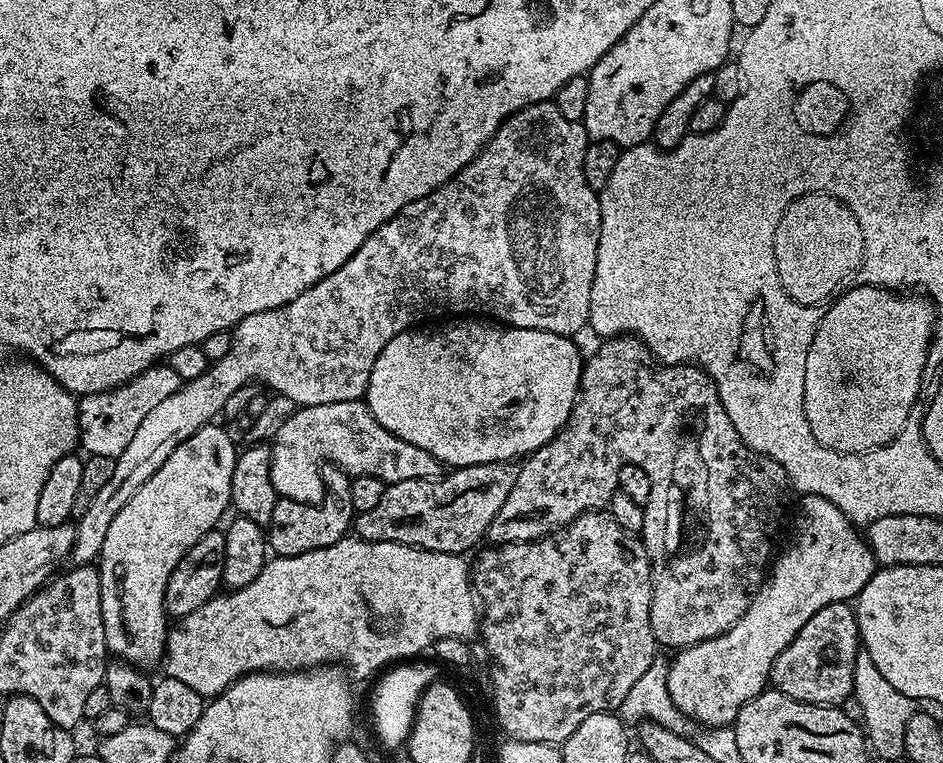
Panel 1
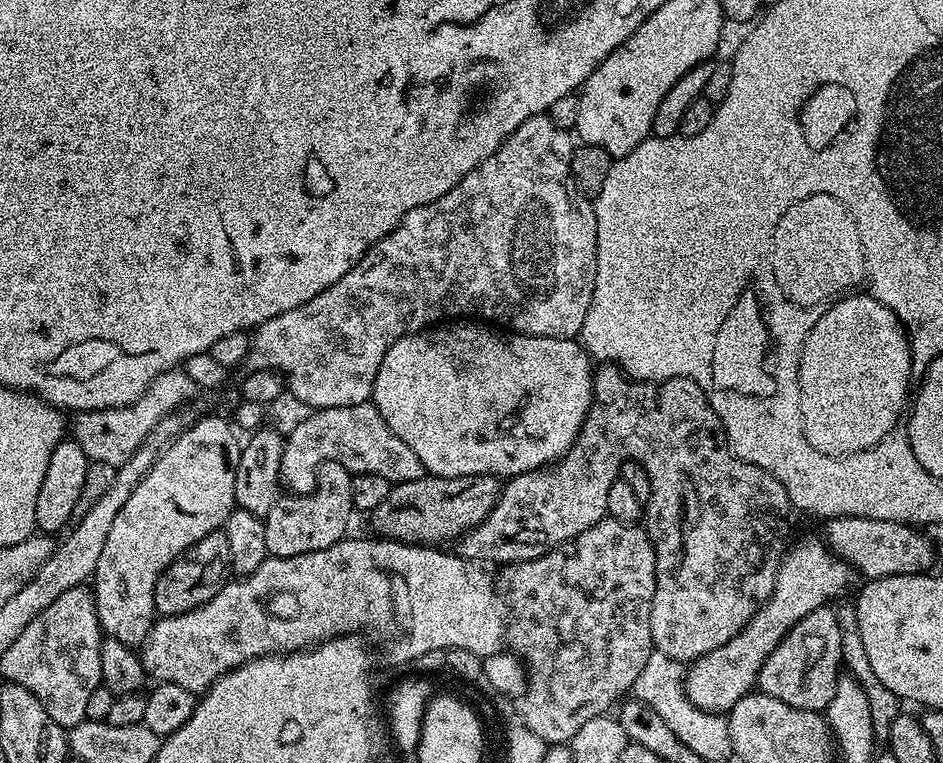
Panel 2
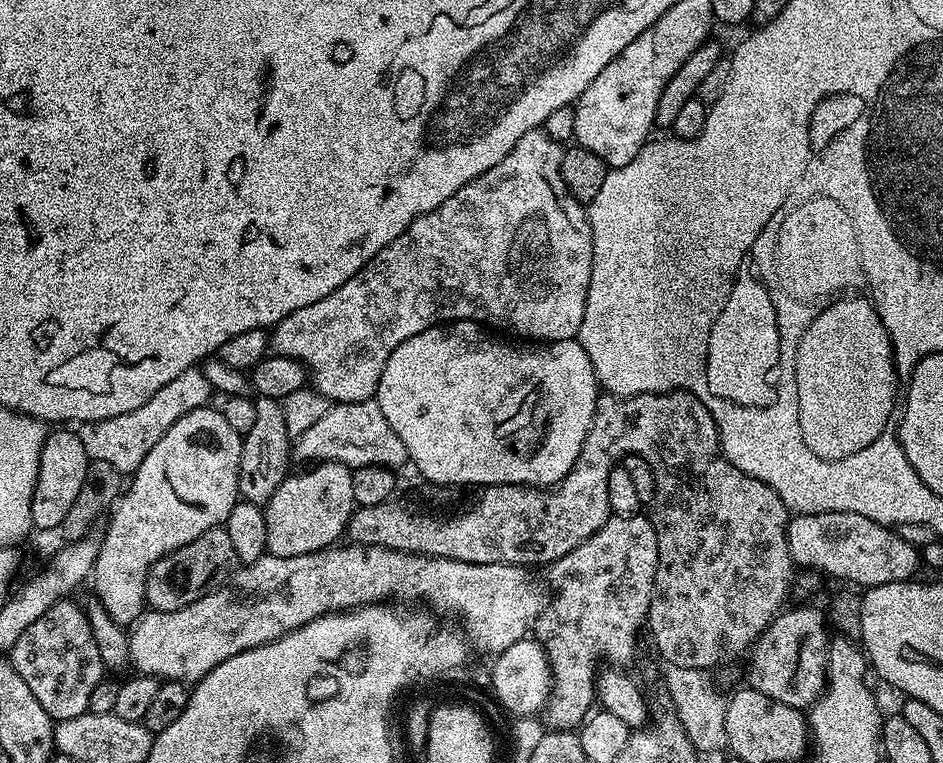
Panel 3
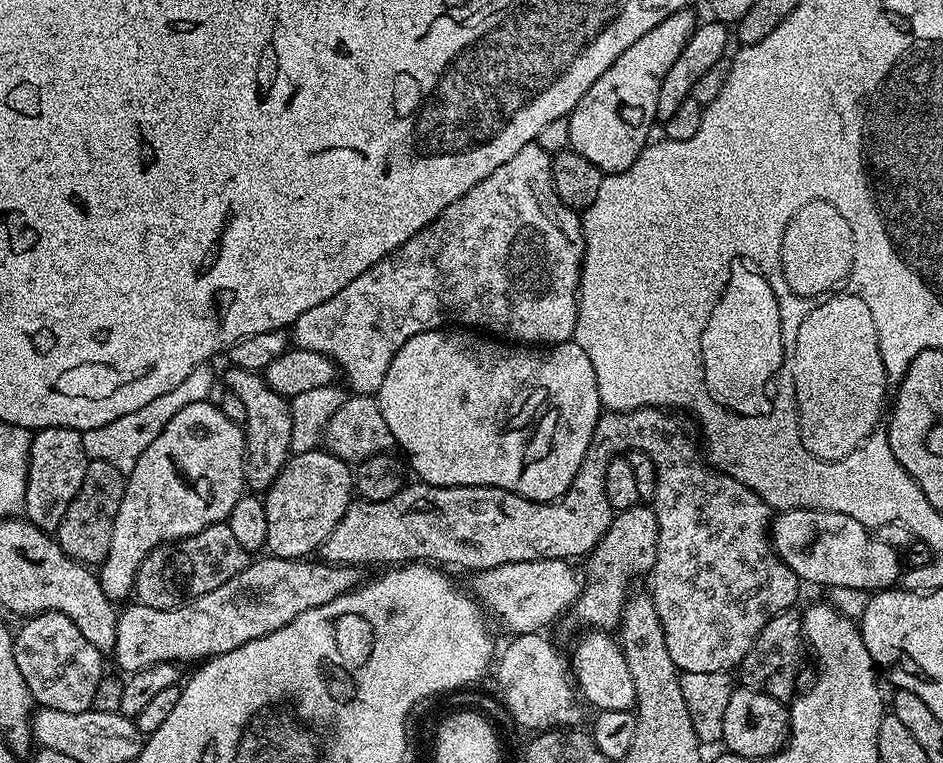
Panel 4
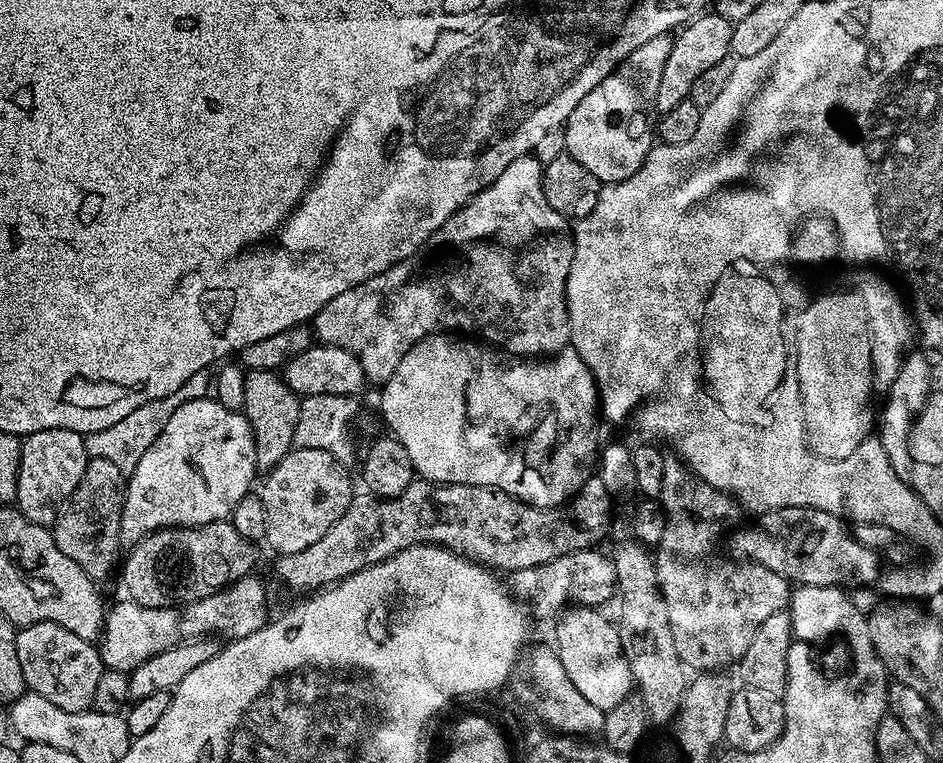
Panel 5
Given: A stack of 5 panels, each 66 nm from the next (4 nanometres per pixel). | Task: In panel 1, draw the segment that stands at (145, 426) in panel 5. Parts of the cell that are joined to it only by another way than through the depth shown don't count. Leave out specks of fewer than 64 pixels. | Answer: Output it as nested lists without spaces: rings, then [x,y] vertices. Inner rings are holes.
[[[167,364],[152,365],[142,374],[135,376],[130,382],[110,391],[92,392],[79,399],[80,444],[85,453],[91,456],[110,457],[116,459],[126,450],[134,438],[143,419],[155,407],[177,392],[182,381],[172,367]]]

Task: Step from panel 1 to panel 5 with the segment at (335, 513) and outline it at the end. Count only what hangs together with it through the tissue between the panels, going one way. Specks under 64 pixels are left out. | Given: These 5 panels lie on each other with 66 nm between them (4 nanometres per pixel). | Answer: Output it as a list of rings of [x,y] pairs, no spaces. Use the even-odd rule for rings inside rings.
[[[293,447],[291,452],[278,462],[263,477],[264,485],[259,485],[258,495],[262,498],[262,506],[266,506],[266,534],[264,540],[273,548],[273,553],[285,556],[286,554],[298,554],[298,550],[306,550],[342,518],[346,506],[350,506],[354,495],[352,480],[343,463],[334,458],[326,450],[310,450],[309,448]]]

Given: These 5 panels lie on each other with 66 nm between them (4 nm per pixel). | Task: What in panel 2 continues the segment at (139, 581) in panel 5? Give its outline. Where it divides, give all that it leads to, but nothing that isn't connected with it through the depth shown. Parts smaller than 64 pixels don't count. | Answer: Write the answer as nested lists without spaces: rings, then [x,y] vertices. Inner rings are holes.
[[[223,530],[206,534],[206,538],[186,549],[158,578],[154,586],[154,606],[157,613],[167,618],[202,607],[229,583],[231,572],[230,542],[226,542],[226,534]]]

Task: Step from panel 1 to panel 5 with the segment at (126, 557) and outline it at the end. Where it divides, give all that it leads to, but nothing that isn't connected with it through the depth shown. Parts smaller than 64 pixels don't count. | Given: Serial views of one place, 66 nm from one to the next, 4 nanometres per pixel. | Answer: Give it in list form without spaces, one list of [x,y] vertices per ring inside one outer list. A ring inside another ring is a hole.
[[[214,398],[186,402],[182,406],[179,406],[178,410],[171,415],[170,422],[167,422],[162,432],[158,434],[158,438],[146,450],[146,454],[142,455],[142,458],[139,459],[138,466],[134,468],[132,473],[126,476],[124,505],[122,506],[122,526],[120,527],[121,545],[134,545],[143,536],[149,536],[152,532],[159,532],[161,528],[193,528],[206,522],[228,520],[232,515],[234,506],[238,506],[238,502],[242,502],[242,498],[253,491],[252,479],[255,476],[258,476],[258,469],[256,467],[256,459],[254,458],[254,434],[252,433],[250,422],[245,418],[244,413],[226,410],[226,406],[222,406]]]

